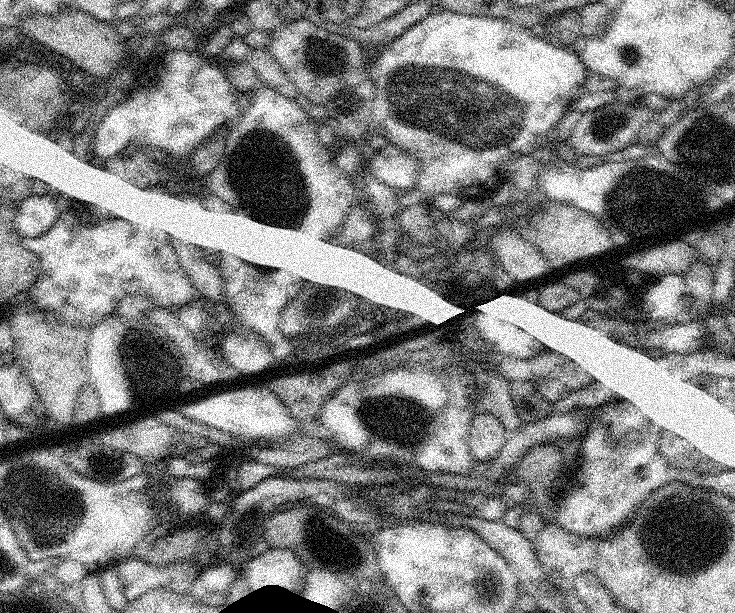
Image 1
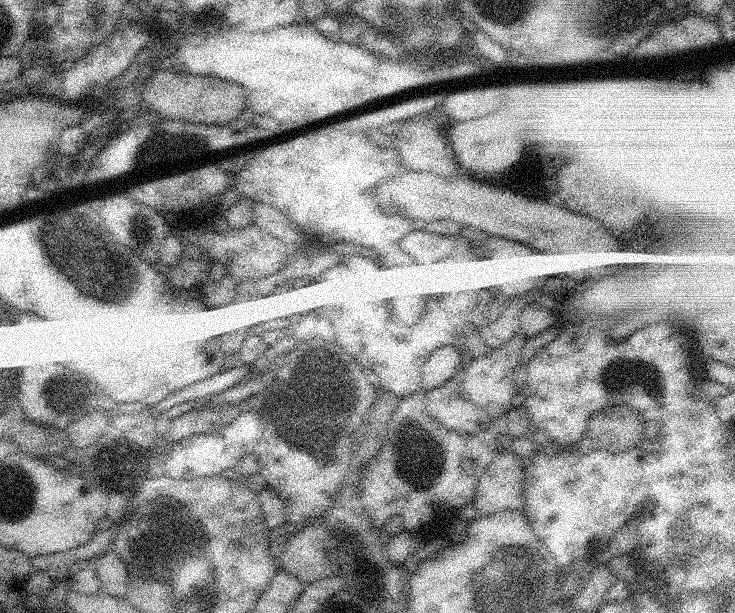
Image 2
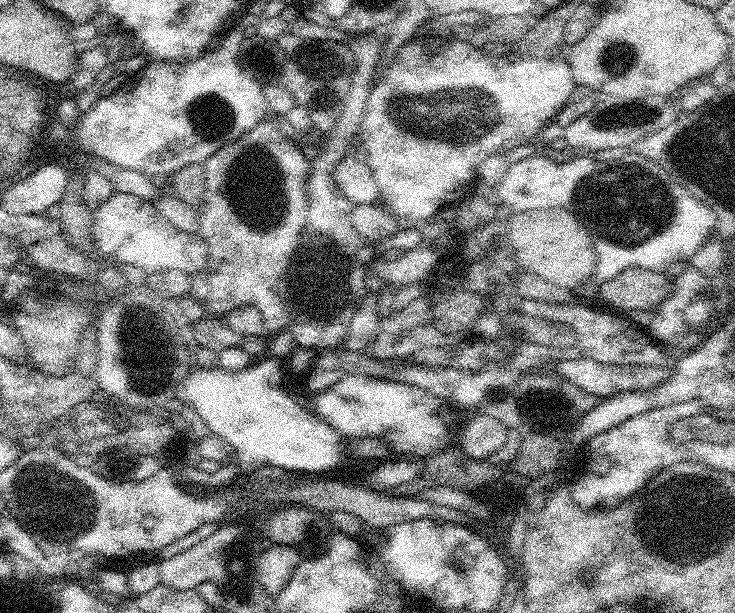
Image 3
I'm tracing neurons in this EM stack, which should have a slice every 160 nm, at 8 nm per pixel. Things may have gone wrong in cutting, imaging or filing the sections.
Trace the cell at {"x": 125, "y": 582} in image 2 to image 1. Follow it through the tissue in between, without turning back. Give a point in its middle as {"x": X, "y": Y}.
{"x": 139, "y": 578}

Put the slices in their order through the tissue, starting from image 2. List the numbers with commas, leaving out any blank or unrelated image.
2, 1, 3

